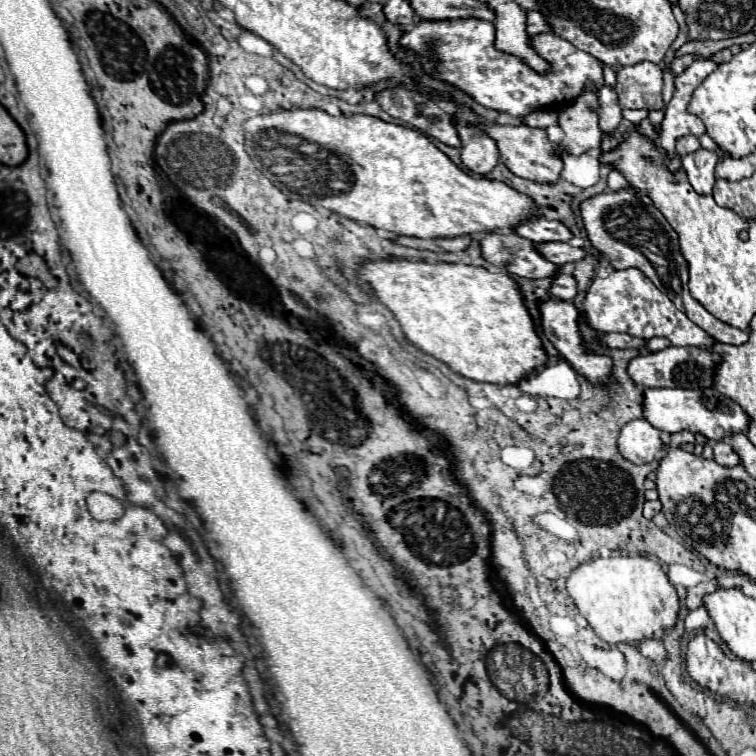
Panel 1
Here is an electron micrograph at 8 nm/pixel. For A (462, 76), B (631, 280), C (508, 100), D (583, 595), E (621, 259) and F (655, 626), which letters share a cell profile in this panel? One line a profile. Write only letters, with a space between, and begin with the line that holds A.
A C
B
D F
E

